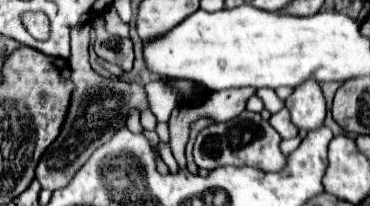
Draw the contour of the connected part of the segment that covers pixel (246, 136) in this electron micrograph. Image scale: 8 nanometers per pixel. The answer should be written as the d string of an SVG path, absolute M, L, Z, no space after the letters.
M243 111L239 117L223 123L213 123L205 127L193 147L193 157L199 169L215 169L223 165L251 165L263 171L279 171L287 163L287 157L279 149L279 133L271 127L269 121L263 121L259 113Z

